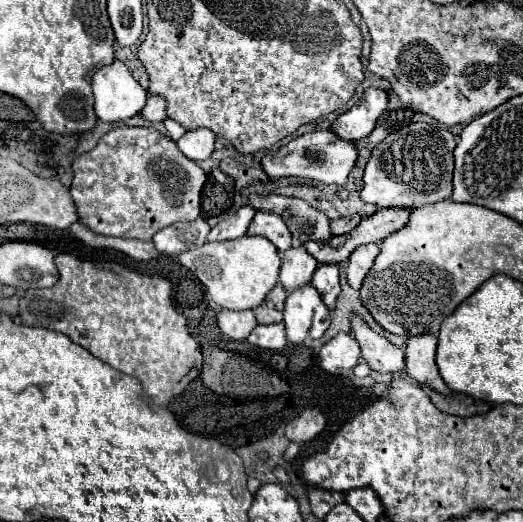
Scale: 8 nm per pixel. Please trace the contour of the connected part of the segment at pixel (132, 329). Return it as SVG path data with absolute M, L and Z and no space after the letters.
M67 252L57 254L55 264L60 270L60 280L52 288L28 290L20 300L20 318L24 324L62 332L112 368L140 378L144 392L158 406L168 406L170 400L182 394L184 388L200 374L204 360L202 350L192 334L188 334L184 328L184 316L178 312L172 300L172 284L168 278L140 274L130 268L118 268L118 272L106 270Z

